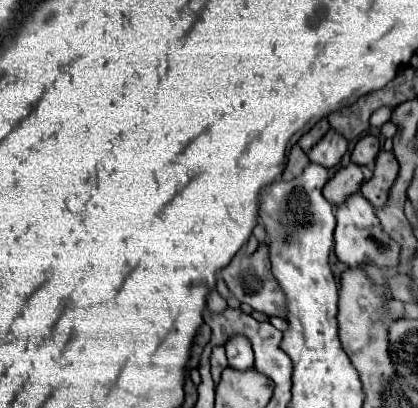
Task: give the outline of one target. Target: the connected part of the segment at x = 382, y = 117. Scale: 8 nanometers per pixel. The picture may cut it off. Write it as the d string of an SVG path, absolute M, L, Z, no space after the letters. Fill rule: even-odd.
M380 107L380 109L370 117L370 125L372 125L372 127L382 127L382 125L390 119L390 113L392 113L390 107Z

